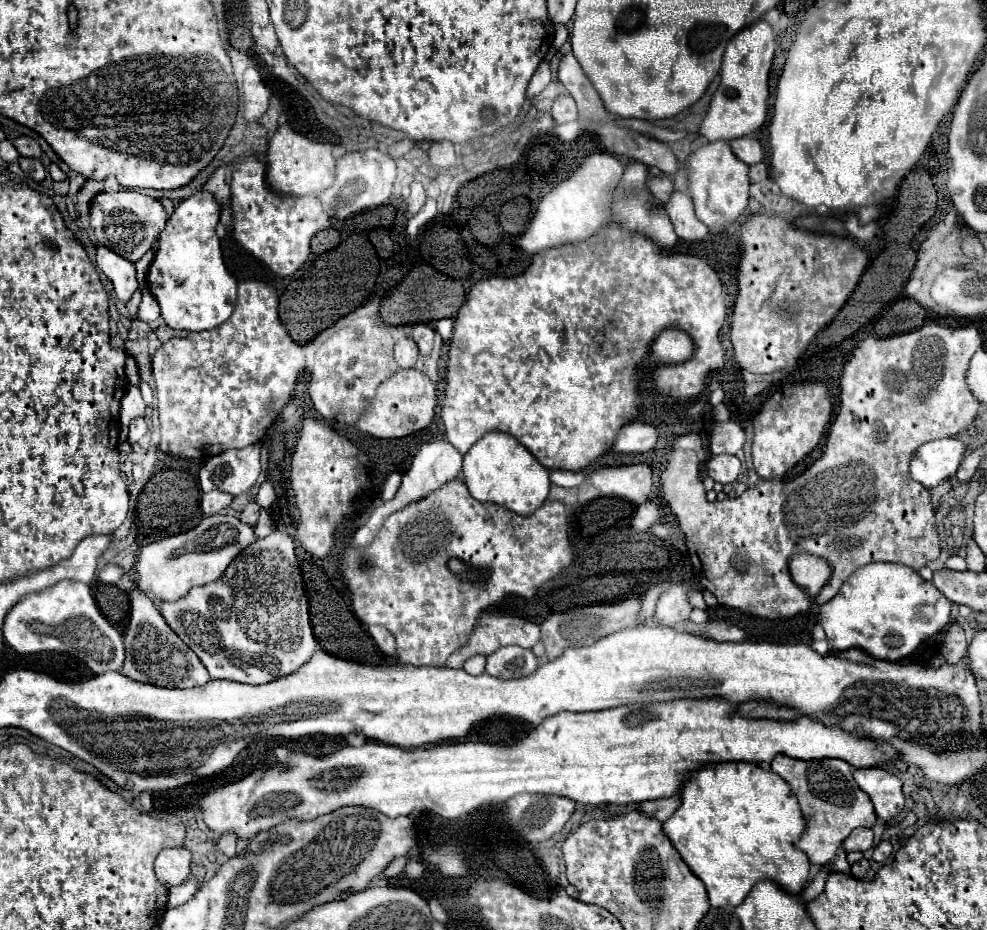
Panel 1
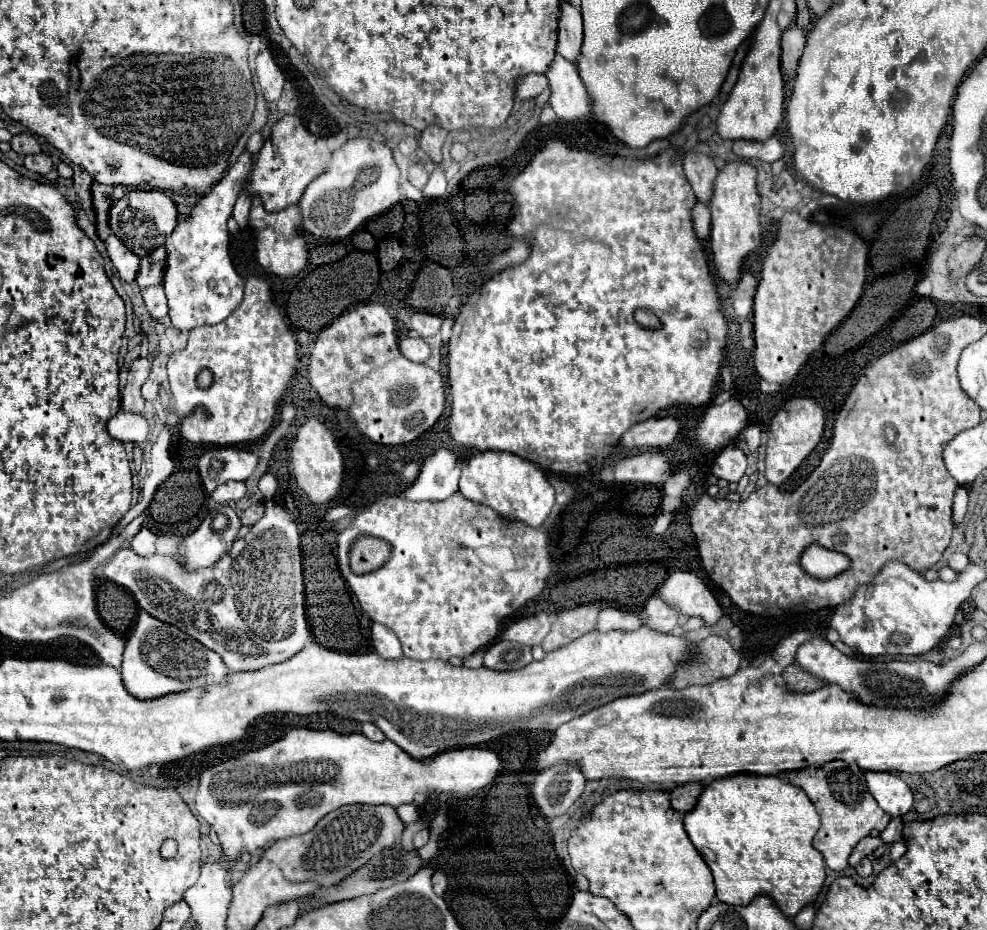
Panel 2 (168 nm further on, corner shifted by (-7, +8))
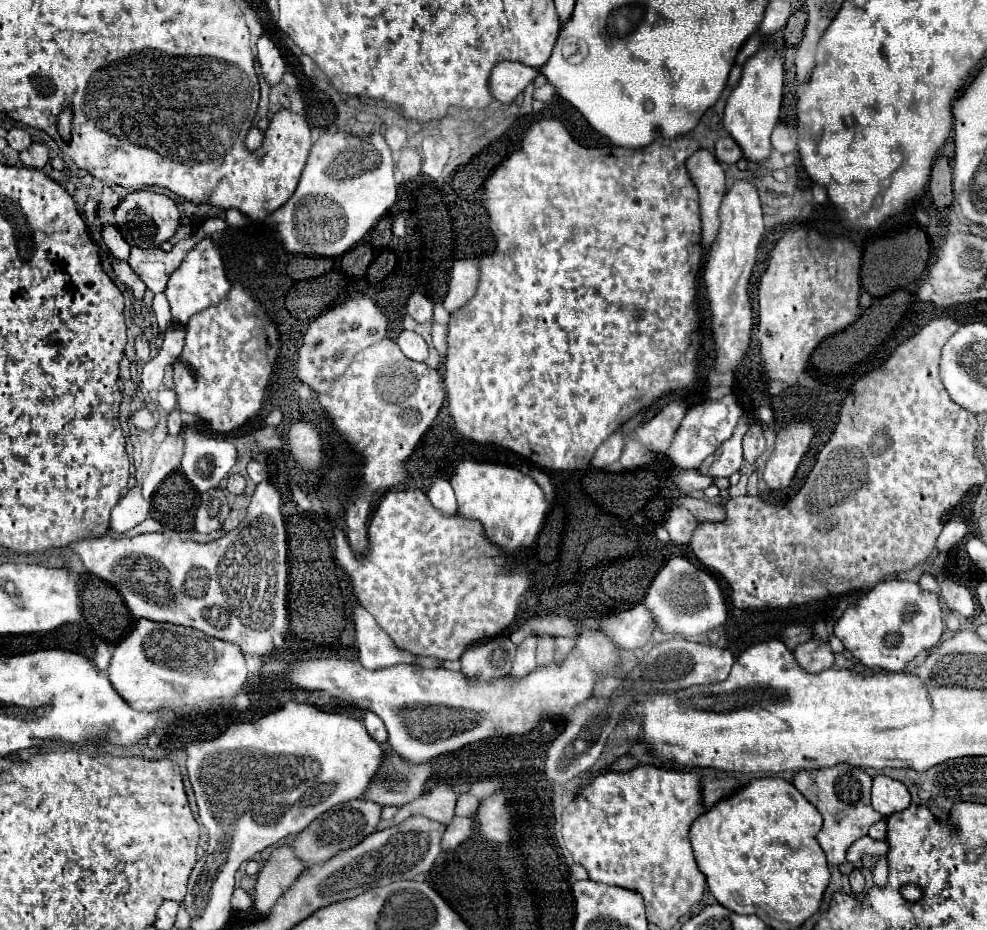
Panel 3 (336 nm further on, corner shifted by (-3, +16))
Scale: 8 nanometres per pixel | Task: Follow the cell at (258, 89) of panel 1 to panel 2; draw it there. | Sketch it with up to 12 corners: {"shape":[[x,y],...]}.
{"shape":[[269,50],[255,58],[263,98],[277,102],[283,72],[273,62]]}

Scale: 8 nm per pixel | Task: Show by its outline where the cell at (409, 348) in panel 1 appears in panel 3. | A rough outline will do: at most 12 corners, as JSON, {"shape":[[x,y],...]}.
{"shape":[[401,332],[397,344],[407,358],[427,360],[427,344],[417,332]]}

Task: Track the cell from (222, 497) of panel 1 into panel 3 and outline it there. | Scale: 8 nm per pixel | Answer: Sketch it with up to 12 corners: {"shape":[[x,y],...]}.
{"shape":[[241,474],[227,478],[231,494],[243,494],[245,478]]}

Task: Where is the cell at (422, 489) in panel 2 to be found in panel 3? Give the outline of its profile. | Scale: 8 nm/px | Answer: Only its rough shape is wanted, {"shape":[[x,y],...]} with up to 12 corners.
{"shape":[[433,480],[427,496],[439,512],[457,512],[449,480]]}

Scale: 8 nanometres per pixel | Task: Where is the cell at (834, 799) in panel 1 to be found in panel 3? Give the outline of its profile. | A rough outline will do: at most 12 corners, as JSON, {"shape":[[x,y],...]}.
{"shape":[[855,766],[801,770],[793,786],[821,812],[819,846],[843,864],[883,816]]}

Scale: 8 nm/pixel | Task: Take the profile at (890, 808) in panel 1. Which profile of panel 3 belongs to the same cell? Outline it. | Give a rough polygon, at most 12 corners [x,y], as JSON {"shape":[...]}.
{"shape":[[873,778],[873,808],[889,818],[909,806],[903,782]]}

